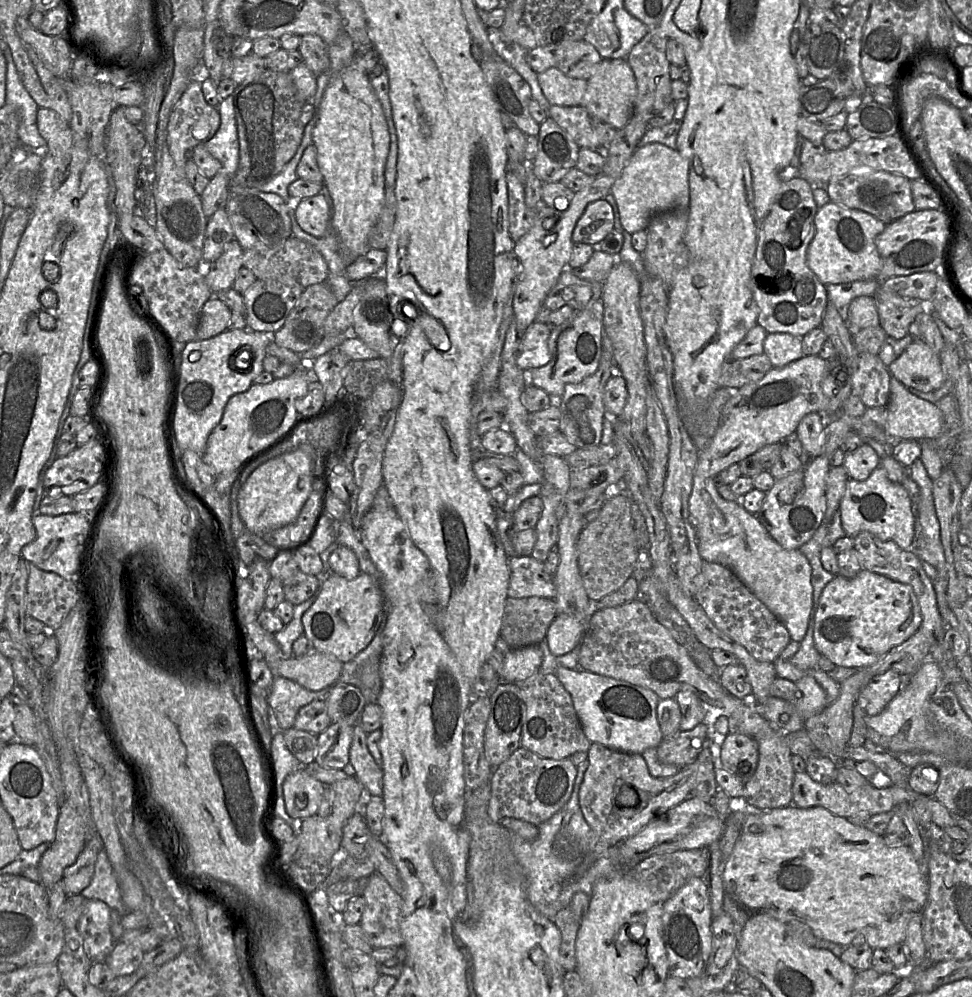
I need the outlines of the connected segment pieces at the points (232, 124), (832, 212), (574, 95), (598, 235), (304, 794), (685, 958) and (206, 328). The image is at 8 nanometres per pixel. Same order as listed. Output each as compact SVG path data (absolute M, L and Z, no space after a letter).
M230 95L217 106L220 125L212 138L204 143L206 150L222 165L222 170L232 176L239 163L239 139L234 111L234 96Z
M833 201L818 208L814 224L815 234L807 248L806 261L822 284L878 278L882 259L875 239L884 231L886 224L867 212L847 208Z
M557 67L539 73L538 80L550 105L581 106L587 89L587 80L566 76Z
M604 199L590 203L579 218L573 234L573 243L585 243L596 250L598 244L614 229L614 213Z
M304 767L291 773L284 781L286 812L291 818L304 820L316 815L326 785L312 777Z
M691 878L663 903L663 942L669 975L688 980L703 974L712 949L712 912L705 878Z
M216 296L211 297L201 309L196 339L209 339L226 331L229 329L230 318L231 310L227 305Z

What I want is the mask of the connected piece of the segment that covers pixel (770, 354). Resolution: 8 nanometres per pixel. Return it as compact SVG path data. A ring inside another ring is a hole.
M788 333L767 334L763 353L770 359L773 367L784 367L804 356L802 338Z

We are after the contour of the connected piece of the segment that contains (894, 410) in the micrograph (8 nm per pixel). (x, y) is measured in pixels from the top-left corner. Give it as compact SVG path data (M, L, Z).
M891 377L885 431L895 440L935 440L944 430L944 417L936 404L912 394Z

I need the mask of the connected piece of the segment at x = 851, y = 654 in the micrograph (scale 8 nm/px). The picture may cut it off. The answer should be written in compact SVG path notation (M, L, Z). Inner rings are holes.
M862 569L853 578L835 575L822 590L814 616L814 645L836 666L863 668L907 641L921 624L922 614L910 585Z

